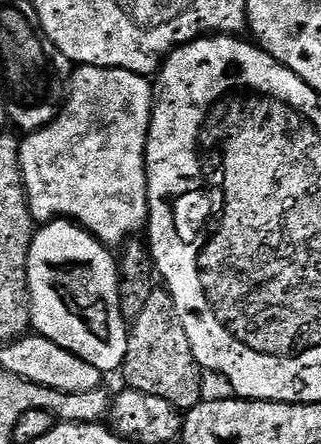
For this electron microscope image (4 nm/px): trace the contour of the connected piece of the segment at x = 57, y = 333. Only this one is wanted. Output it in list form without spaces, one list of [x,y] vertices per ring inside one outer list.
[[[57,219],[42,225],[31,240],[27,259],[28,296],[31,299],[31,323],[34,331],[57,346],[100,369],[103,374],[118,373],[128,352],[129,322],[121,314],[118,261],[106,245],[74,221]]]

